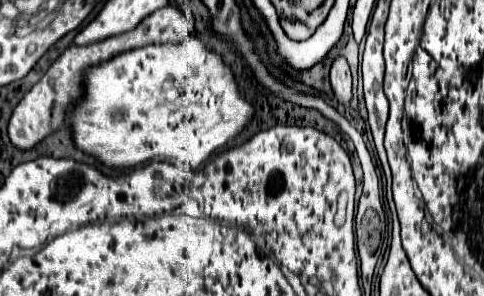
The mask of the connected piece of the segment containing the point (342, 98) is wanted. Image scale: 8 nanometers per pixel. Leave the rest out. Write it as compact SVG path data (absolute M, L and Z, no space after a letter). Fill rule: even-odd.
M339 56L331 66L331 88L339 104L351 102L351 70L343 56Z

